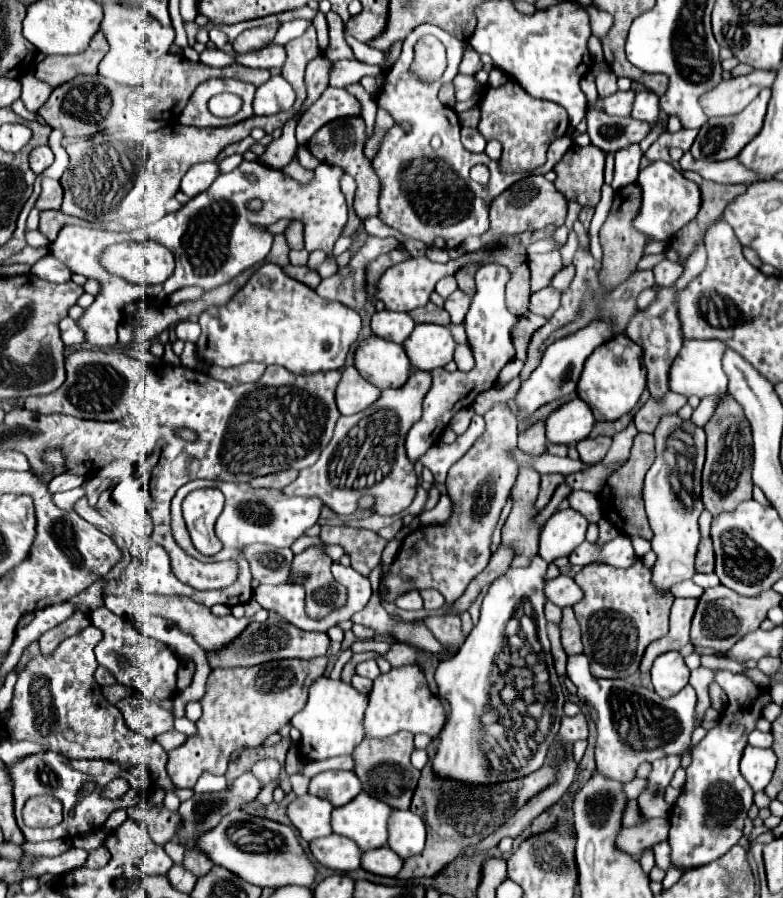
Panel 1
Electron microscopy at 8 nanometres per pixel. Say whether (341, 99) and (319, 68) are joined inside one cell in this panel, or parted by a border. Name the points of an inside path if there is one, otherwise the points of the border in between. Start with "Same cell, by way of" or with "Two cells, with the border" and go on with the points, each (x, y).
Two cells, with the border (298, 118), (301, 118), (302, 115), (305, 112), (307, 112), (307, 110), (321, 97), (321, 94), (323, 94), (323, 92), (328, 88), (328, 86)

